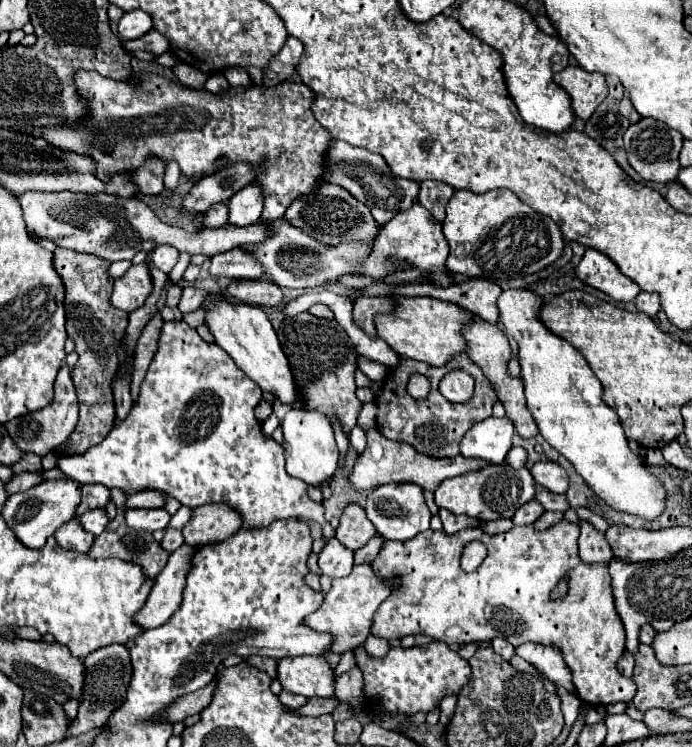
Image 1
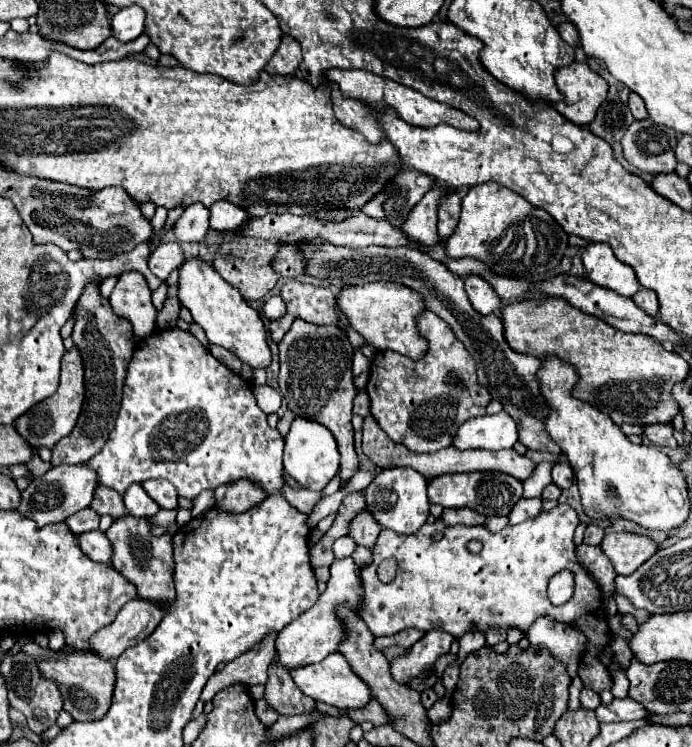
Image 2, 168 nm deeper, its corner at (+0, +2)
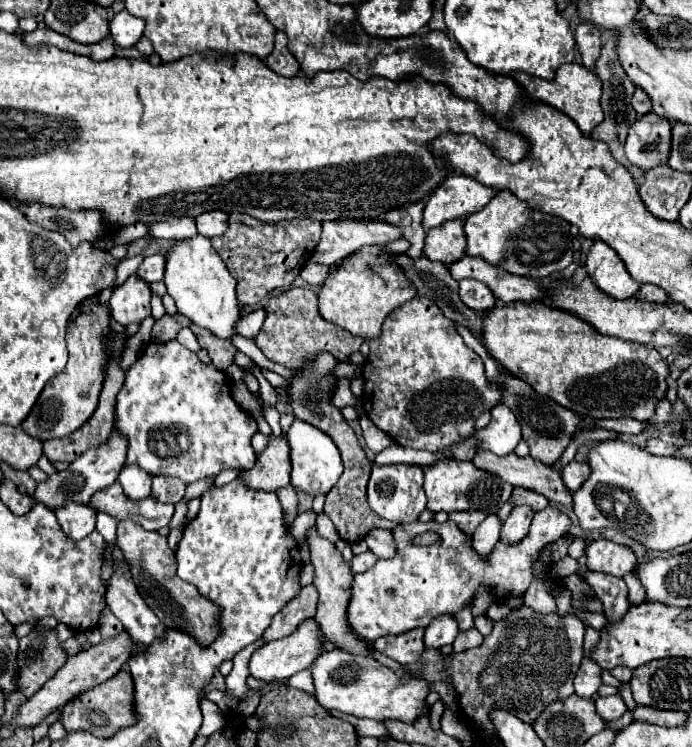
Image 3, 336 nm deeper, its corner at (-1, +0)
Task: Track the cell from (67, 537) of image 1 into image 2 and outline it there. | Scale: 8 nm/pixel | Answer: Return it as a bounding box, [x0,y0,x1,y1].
[77,529,111,565]

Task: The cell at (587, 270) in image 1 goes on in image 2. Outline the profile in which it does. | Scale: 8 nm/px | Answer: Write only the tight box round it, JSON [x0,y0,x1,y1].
[581,243,639,297]

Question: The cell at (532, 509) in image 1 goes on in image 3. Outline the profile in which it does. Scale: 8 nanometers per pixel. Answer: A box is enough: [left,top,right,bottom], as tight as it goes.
[500,505,534,543]

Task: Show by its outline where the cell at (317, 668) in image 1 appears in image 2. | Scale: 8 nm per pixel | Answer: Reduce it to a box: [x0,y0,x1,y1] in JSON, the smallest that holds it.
[291,651,371,709]

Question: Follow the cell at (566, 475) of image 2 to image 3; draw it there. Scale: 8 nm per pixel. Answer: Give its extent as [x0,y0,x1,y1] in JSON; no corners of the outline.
[562,463,588,491]

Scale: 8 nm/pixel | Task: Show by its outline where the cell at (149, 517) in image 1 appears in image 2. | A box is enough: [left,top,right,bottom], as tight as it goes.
[123,485,159,517]

